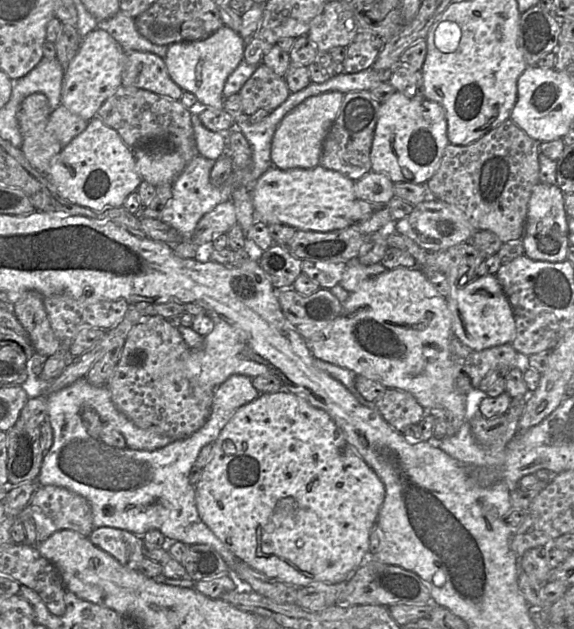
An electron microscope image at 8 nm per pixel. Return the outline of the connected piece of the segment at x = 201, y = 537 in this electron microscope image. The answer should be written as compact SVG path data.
M235 374L230 376L215 391L211 405L211 413L206 423L191 436L176 440L171 444L155 450L140 451L130 449L117 449L106 445L100 439L91 437L85 429L80 417L80 409L90 406L96 412L94 397L108 393L107 386L97 387L91 385L85 377L76 380L71 385L47 396L48 421L53 430L53 445L45 454L37 479L38 486L54 485L66 488L82 497L90 504L95 528L110 527L143 536L151 529L161 531L167 540L179 541L187 545L206 544L213 547L223 558L229 568L228 576L234 581L238 592L250 592L251 587L236 573L239 559L234 553L209 529L201 520L195 501L195 487L190 484L189 474L202 448L214 443L222 429L234 413L242 406L252 402L260 393L254 388L252 378Z

